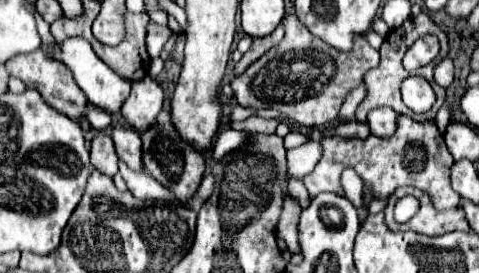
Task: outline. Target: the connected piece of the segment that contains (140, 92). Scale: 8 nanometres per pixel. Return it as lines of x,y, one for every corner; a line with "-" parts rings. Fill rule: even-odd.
146,75
144,79
132,83
132,93
122,105
120,113
132,129
144,131
156,121
162,103
164,103
162,87
150,75

